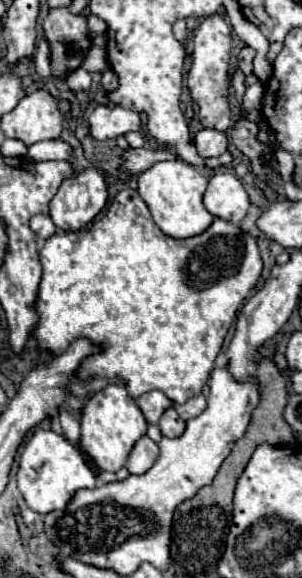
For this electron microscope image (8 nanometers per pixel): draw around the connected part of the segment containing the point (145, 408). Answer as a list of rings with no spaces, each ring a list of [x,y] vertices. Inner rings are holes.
[[[149,391],[149,393],[143,393],[143,395],[137,399],[137,405],[139,405],[139,409],[143,411],[147,423],[157,423],[159,417],[161,417],[169,407],[173,407],[173,401],[171,401],[163,391]]]

